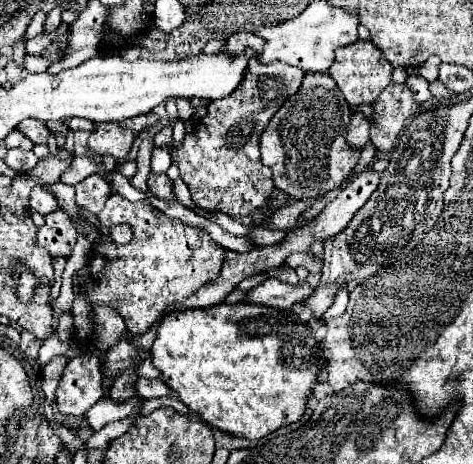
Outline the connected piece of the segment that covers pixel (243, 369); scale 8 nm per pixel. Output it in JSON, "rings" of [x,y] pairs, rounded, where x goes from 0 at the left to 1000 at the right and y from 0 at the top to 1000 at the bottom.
{"rings":[[[520,649],[499,657],[461,653],[436,666],[355,670],[338,688],[317,756],[326,791],[342,804],[342,821],[406,890],[440,916],[452,916],[452,925],[520,946],[550,946],[596,916],[626,912],[643,890],[660,830],[681,813],[681,752],[630,679],[579,662],[529,657]]]}

